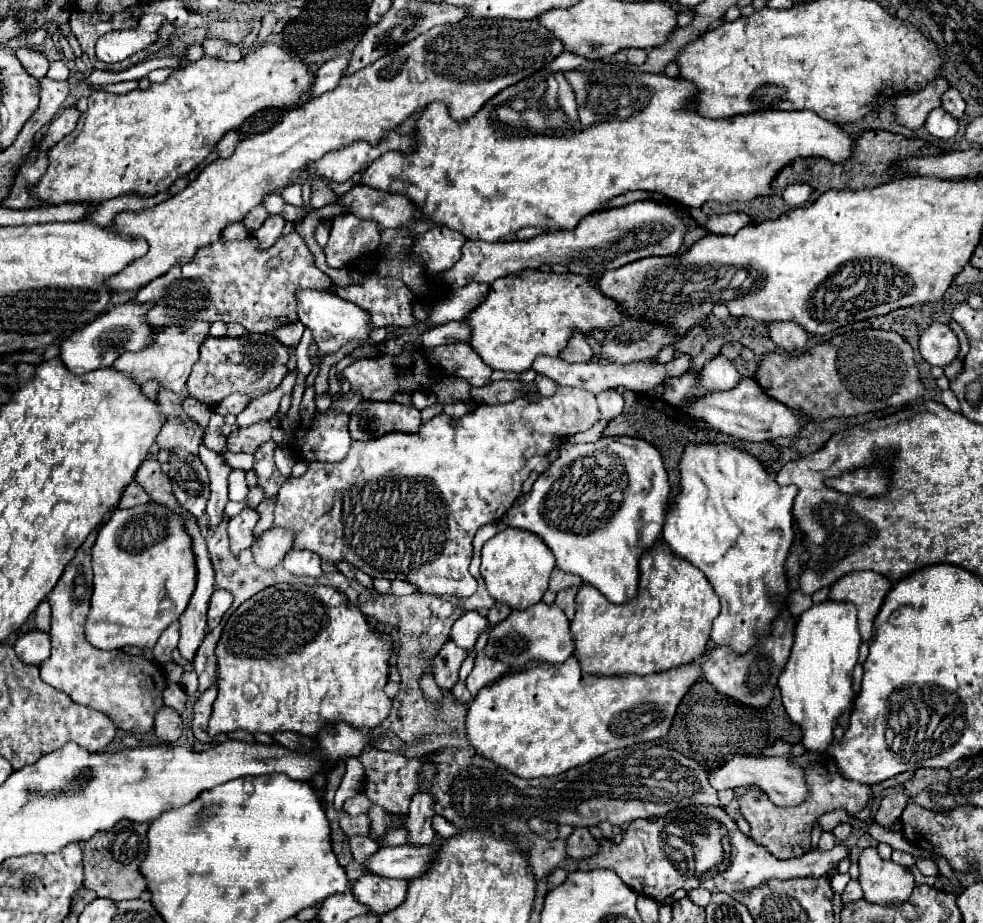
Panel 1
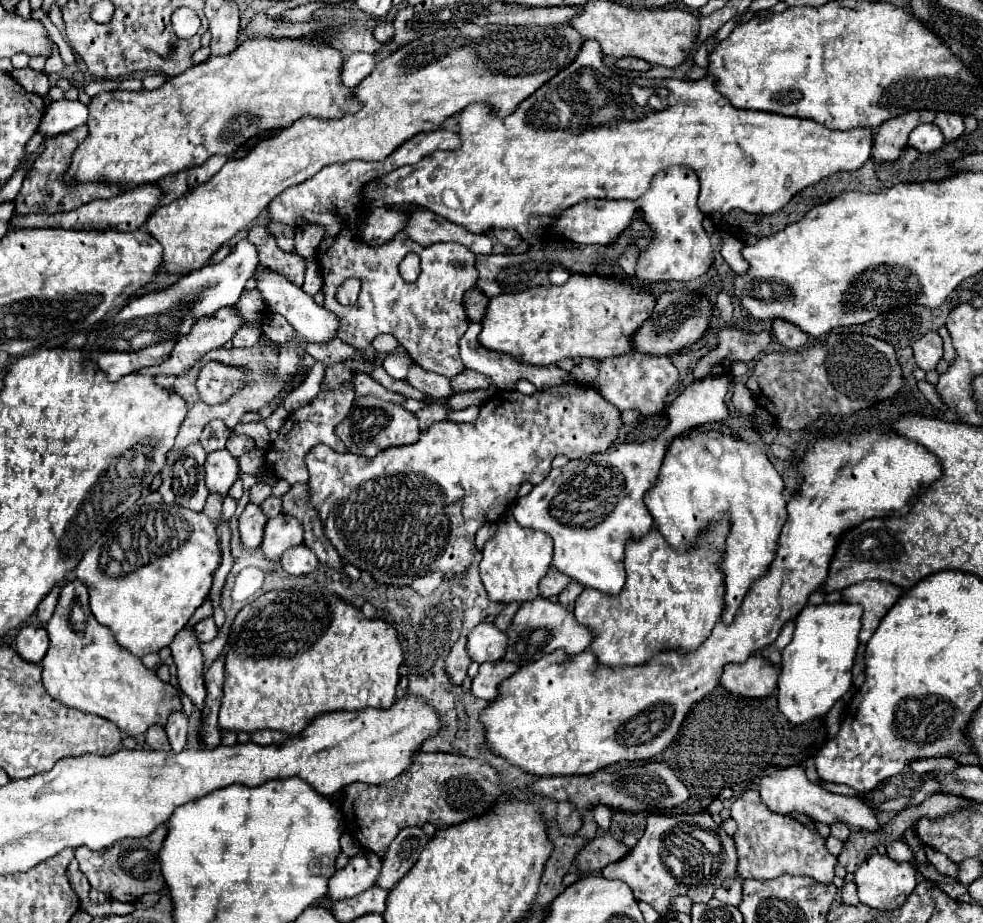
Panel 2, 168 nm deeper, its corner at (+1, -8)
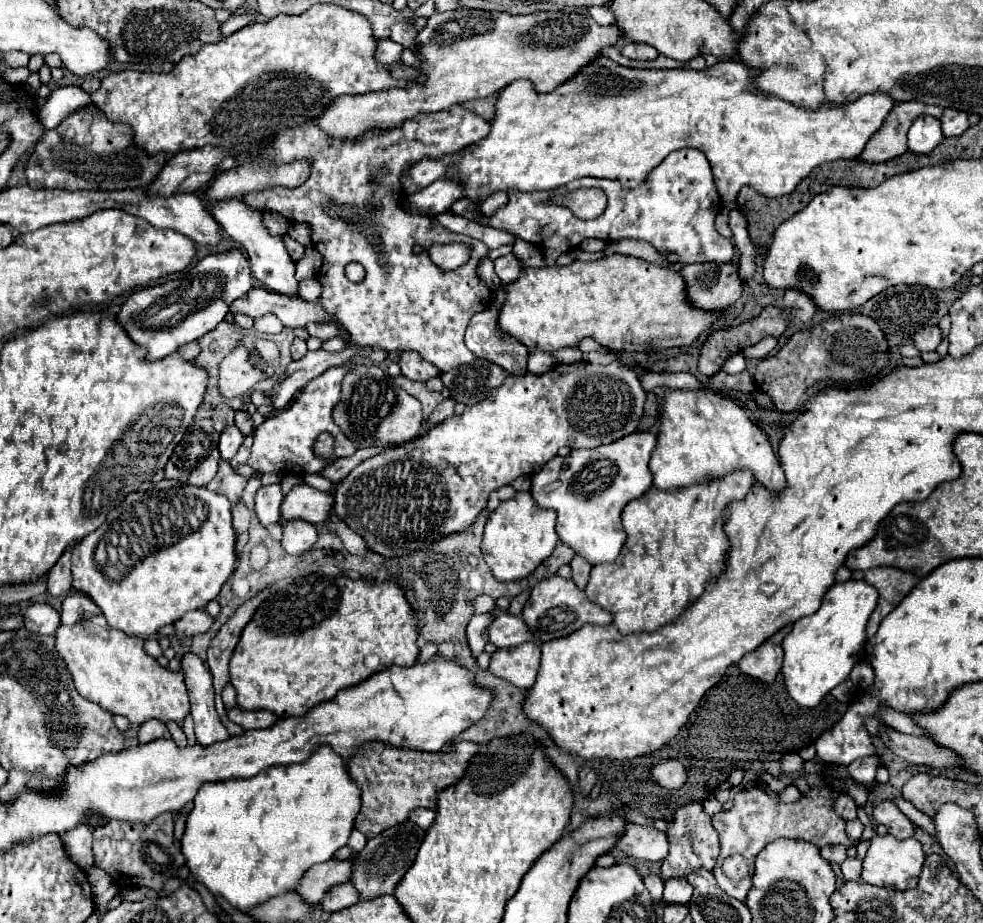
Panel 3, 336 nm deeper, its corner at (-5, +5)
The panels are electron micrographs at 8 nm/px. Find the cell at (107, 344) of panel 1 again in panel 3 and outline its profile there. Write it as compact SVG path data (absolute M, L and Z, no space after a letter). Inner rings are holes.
M228 248L218 254L208 254L194 268L188 268L180 276L194 276L190 286L180 288L176 282L162 282L156 286L134 292L116 314L116 322L124 328L134 344L146 350L144 362L154 362L170 356L178 346L188 344L208 330L216 328L232 300L242 298L252 288L252 274L248 258L240 248Z

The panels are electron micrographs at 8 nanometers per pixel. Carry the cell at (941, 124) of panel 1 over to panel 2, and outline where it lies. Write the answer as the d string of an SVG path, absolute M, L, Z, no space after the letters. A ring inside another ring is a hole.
M934 123L930 125L918 125L910 135L908 135L908 147L920 151L920 153L932 153L938 151L944 143L942 131Z

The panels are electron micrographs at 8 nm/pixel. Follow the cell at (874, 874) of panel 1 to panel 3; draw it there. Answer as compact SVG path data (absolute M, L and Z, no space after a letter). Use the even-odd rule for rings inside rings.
M892 834L874 836L870 840L870 848L862 864L862 880L880 888L890 888L900 892L910 890L910 888L916 888L922 864L924 864L924 852L922 852L922 844L916 838L898 840Z

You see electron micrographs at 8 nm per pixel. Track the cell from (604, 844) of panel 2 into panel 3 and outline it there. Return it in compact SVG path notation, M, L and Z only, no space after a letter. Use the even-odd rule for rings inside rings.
M626 822L624 832L618 836L616 846L626 856L648 862L660 862L668 854L668 836L656 828Z

